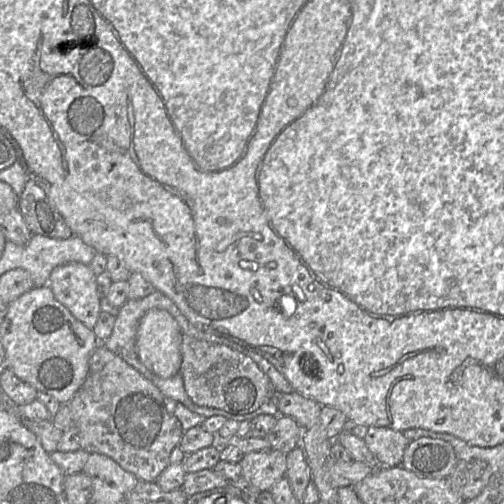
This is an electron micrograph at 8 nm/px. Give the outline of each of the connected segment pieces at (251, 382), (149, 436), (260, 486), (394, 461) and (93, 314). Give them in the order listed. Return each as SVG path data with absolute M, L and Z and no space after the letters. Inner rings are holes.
M182 334L179 373L187 395L196 405L221 409L231 414L247 414L264 404L274 404L279 415L293 418L302 429L319 423L320 404L296 391L277 391L269 377L252 359L231 347Z
M101 343L93 351L87 377L69 402L74 426L78 429L80 449L88 453L99 453L113 459L124 470L139 480L155 482L162 471L170 464L169 457L179 445L184 433L180 421L167 411L160 390L121 357Z
M261 450L244 454L239 462L242 477L260 491L268 491L286 476L286 454L274 450Z
M368 427L363 438L379 467L400 466L409 440L402 432L386 427Z
M73 262L54 268L47 284L54 297L89 329L94 328L101 313L100 299L103 295L98 290L96 277L89 265Z

